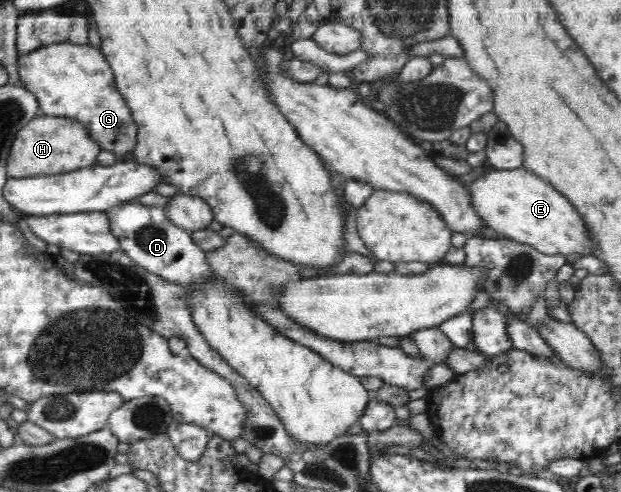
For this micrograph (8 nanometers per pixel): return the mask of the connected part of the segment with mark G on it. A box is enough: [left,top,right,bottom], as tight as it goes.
[16,43,138,156]

